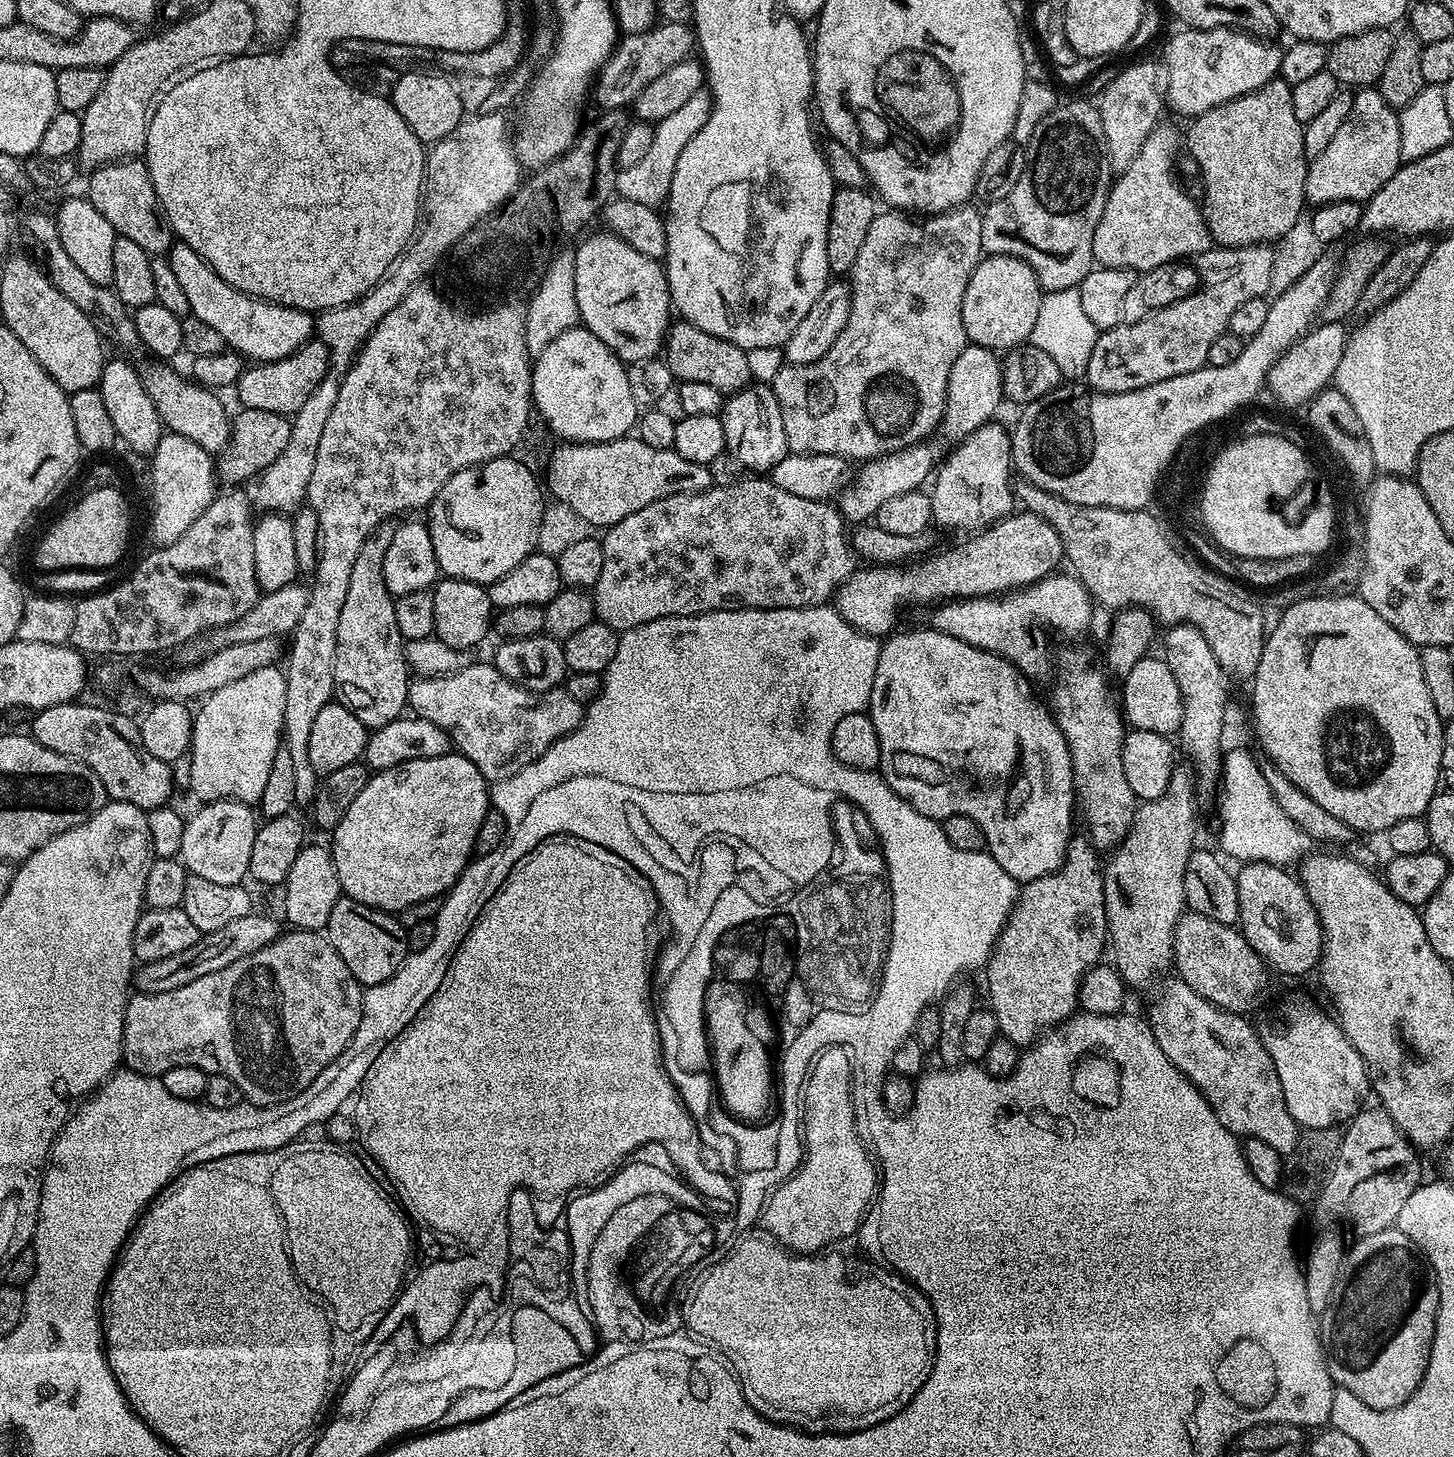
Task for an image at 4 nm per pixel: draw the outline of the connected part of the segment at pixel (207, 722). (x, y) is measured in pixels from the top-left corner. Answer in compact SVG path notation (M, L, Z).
M279 667L254 670L222 690L209 692L204 704L194 712L192 721L192 747L188 764L188 780L192 783L192 792L198 801L240 800L252 806L262 798L262 790L270 779L270 765L274 754L282 747L284 735L284 715L286 714L286 682L284 673Z

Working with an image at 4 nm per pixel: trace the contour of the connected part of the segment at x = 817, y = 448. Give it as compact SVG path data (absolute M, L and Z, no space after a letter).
M961 206L952 208L948 212L937 212L935 214L925 215L923 218L917 218L912 214L905 214L899 210L880 210L877 211L874 222L870 222L870 231L866 234L866 238L862 241L862 250L858 250L858 258L854 258L854 266L850 273L850 291L852 301L850 302L850 314L846 318L846 326L842 330L842 334L838 334L838 338L834 342L834 346L830 346L830 350L826 350L826 354L822 354L822 358L818 358L818 362L813 364L789 364L785 363L780 368L770 383L772 393L778 398L778 406L782 410L782 426L786 426L786 442L788 443L789 452L805 452L806 454L830 454L831 456L842 456L849 462L867 462L869 460L877 460L879 456L888 456L892 452L901 452L903 448L910 448L914 444L918 444L929 439L928 435L932 431L941 427L944 419L944 407L946 406L946 398L948 397L948 379L950 378L950 370L954 366L954 362L958 362L958 354L962 354L962 350L968 347L970 341L966 330L962 326L962 298L966 294L966 286L970 282L972 272L982 259L984 247L982 246L982 212L978 207Z

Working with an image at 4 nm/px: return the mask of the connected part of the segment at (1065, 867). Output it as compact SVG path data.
M1073 835L1068 854L1057 872L1046 874L1019 889L1016 904L996 939L988 958L988 1000L996 1015L999 1035L1010 1038L1017 1046L1028 1046L1045 1030L1063 1024L1077 1011L1082 978L1095 964L1101 963L1109 943L1106 906L1104 905L1104 873L1099 851L1087 835Z

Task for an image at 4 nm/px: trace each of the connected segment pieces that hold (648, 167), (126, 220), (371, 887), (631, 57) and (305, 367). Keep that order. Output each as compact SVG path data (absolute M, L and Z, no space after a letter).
M701 90L690 97L684 105L674 114L662 118L653 130L653 141L649 150L634 166L620 168L616 173L615 195L621 200L638 202L641 206L650 206L659 209L665 203L670 194L670 182L674 182L674 166L678 166L678 158L682 149L702 126L706 126L706 118L712 113L712 93Z
M140 158L115 160L113 164L103 164L100 168L91 169L89 176L92 177L88 180L86 198L92 203L94 210L98 210L98 214L102 214L102 218L106 218L110 226L114 226L116 235L130 238L130 242L142 246L142 250L146 250L151 257L164 256L174 243L174 233L160 207L160 199L154 190L154 182L148 173L147 163Z
M453 750L446 756L407 760L369 775L342 822L331 829L330 851L338 870L341 893L383 912L399 914L406 906L426 898L443 897L464 873L476 851L478 826L490 810L490 784L470 762Z
M657 23L656 26L644 34L625 35L617 43L613 52L608 55L608 61L600 69L594 81L594 96L601 105L601 109L627 109L636 96L658 74L670 70L678 62L689 59L694 52L694 32L688 24Z
M319 338L309 339L294 354L277 360L265 360L245 367L234 385L234 393L243 407L266 410L291 417L306 402L308 395L328 372L328 347Z

